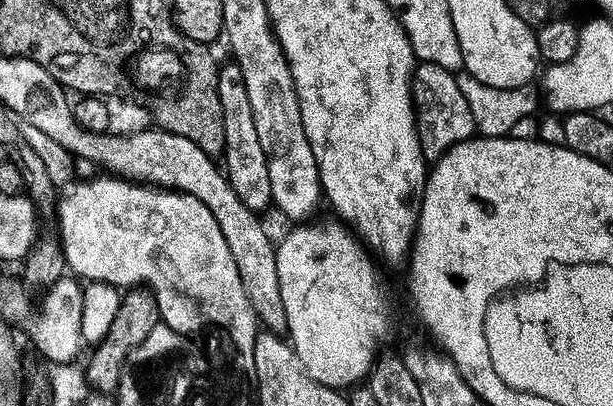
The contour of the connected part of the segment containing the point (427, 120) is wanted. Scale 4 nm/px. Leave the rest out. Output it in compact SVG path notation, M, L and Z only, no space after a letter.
M418 63L413 74L413 102L417 110L417 133L426 161L442 160L455 146L478 135L475 116L459 90L456 75L443 66Z

